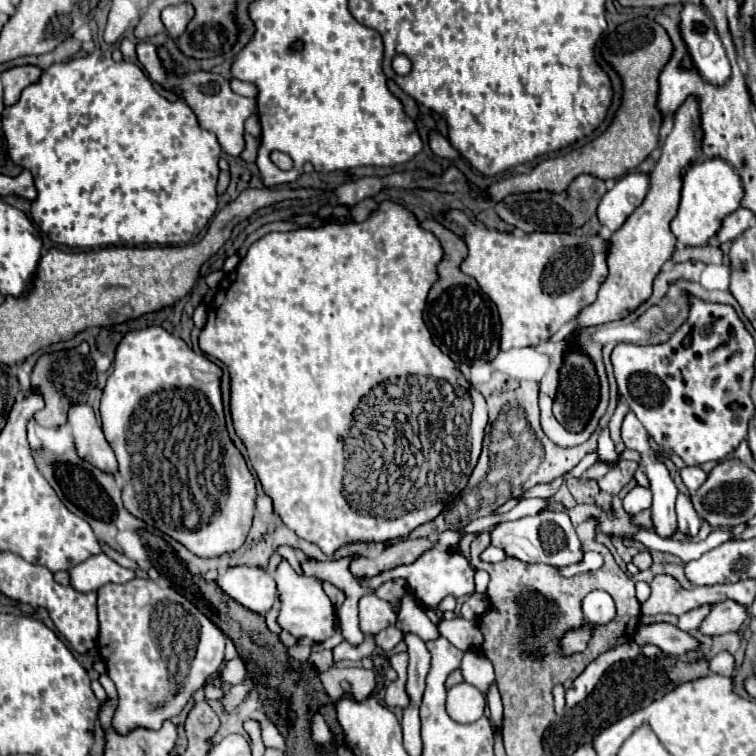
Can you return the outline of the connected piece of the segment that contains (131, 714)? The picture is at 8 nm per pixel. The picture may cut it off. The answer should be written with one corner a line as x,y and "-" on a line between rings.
137,577
125,585
109,583
97,595
101,627
97,651
119,693
113,729
119,735
137,727
161,729
221,669
227,639
164,577
160,582

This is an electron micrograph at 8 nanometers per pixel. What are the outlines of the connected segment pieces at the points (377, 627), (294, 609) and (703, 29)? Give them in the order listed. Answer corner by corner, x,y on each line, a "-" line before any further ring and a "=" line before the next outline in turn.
375,593
361,597
359,605
359,627
363,633
377,635
381,629
395,623
395,613
391,605
379,599
=
283,561
275,573
275,583
279,589
279,625
293,633
295,637
307,637
315,641
325,641
335,633
335,611
325,591
321,591
320,581
313,577
297,575
288,561
=
683,5
681,31
697,73
711,85
725,85
731,79
731,65
703,5

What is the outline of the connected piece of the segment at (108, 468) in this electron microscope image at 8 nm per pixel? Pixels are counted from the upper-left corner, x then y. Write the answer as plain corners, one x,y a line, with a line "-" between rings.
73,405
69,409
69,423
73,429
77,455
105,473
117,473
115,453
105,441
93,409
89,405

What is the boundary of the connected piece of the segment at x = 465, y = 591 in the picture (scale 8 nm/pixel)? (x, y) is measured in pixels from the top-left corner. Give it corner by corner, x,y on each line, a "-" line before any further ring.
431,549
427,553
423,553
413,565
401,565
393,571
385,571
373,579
359,579
361,585
369,585
371,589
377,589
381,583
389,581
389,579
407,579
409,581
409,591
413,591
413,597
425,601
425,603
439,603
443,597
453,595
453,597
467,597
475,591
475,583
473,583
473,571
467,563
467,559
463,557
461,551
457,551
455,555
447,555
441,549

